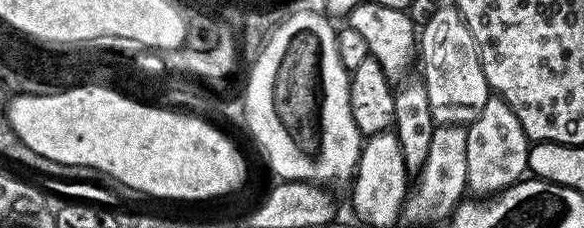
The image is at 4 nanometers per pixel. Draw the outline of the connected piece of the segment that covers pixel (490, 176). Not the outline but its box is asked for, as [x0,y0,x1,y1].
[466,103,530,198]

